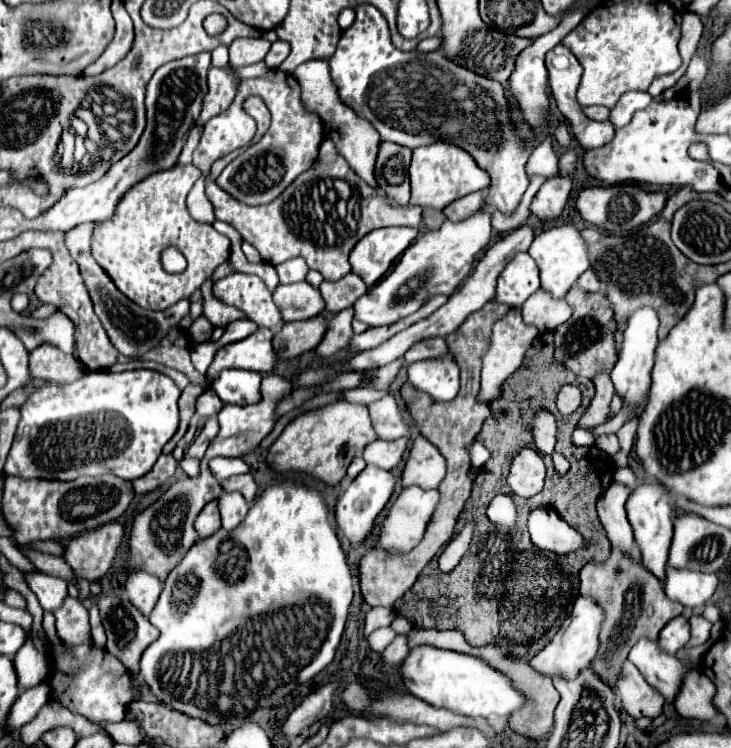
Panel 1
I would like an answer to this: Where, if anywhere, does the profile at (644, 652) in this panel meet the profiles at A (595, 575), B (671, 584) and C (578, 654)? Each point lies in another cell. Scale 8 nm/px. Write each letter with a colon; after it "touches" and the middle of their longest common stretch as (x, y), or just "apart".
A: touches (637, 640)
B: apart
C: apart

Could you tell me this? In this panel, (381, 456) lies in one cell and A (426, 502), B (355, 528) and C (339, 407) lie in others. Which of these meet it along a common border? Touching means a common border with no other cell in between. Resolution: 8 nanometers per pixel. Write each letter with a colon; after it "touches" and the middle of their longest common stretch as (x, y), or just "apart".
A: apart
B: touches (379, 467)
C: touches (368, 444)

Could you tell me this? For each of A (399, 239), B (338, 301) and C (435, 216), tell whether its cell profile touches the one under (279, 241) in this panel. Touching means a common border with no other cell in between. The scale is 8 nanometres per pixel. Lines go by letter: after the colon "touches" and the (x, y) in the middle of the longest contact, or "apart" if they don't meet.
A: touches (370, 232)
B: touches (338, 279)
C: touches (421, 214)

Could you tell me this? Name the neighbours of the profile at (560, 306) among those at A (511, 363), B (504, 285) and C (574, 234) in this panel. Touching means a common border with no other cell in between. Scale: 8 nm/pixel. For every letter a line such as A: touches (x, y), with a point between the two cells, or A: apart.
A: touches (527, 322)
B: touches (529, 296)
C: touches (550, 293)

